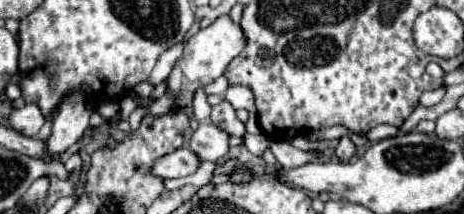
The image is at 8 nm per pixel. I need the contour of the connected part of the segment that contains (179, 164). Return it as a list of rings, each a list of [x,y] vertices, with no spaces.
[[[182,146],[180,150],[174,150],[172,154],[164,154],[164,158],[156,158],[156,162],[150,166],[150,174],[156,178],[180,178],[194,174],[200,166],[200,160],[196,154],[188,148]]]

